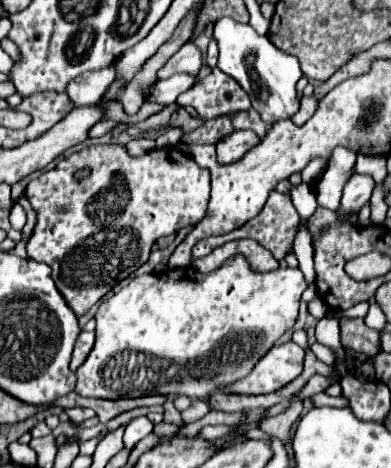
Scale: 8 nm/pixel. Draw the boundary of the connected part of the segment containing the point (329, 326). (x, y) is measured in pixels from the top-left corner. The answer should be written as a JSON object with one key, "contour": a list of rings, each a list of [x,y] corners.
{"contour":[[[322,318],[319,320],[315,328],[315,336],[317,342],[332,348],[338,354],[334,366],[338,366],[346,360],[345,349],[340,342],[339,322],[336,319]]]}

